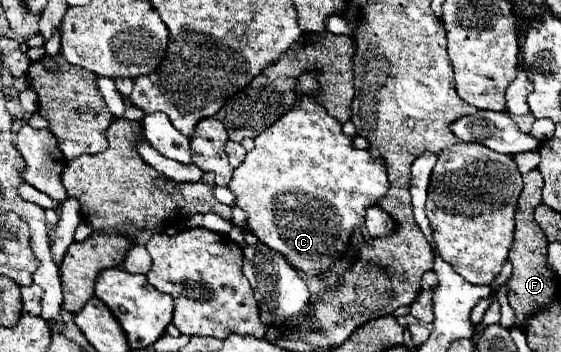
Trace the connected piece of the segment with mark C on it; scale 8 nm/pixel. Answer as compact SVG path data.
M302 74L298 78L296 92L302 94L302 102L254 138L254 150L250 150L244 162L234 170L228 188L236 198L234 204L248 214L250 230L262 244L284 256L294 268L308 276L322 278L346 258L354 230L364 228L366 210L378 206L390 190L390 182L384 160L374 158L368 150L354 148L352 140L344 136L342 124L312 100L312 92L318 88L314 76L316 74Z

